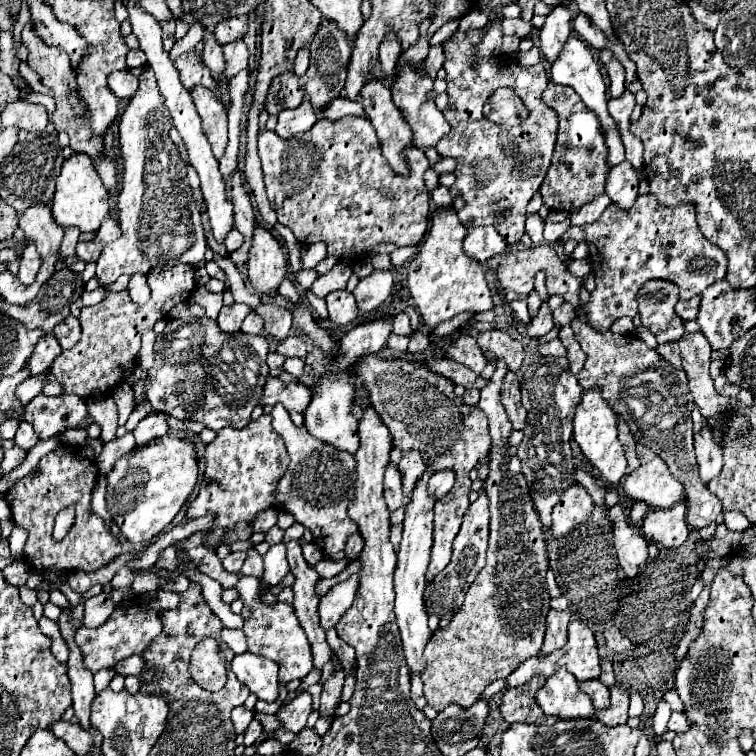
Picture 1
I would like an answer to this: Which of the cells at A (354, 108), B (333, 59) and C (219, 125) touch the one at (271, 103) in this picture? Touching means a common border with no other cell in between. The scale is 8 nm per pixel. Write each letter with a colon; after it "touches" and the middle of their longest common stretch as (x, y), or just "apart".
A: apart
B: touches (303, 87)
C: apart

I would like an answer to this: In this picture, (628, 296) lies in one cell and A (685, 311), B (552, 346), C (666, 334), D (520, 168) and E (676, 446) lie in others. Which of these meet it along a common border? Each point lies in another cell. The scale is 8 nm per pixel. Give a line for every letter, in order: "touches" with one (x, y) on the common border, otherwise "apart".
A: touches (690, 298)
B: apart
C: touches (655, 279)
D: apart
E: touches (595, 329)

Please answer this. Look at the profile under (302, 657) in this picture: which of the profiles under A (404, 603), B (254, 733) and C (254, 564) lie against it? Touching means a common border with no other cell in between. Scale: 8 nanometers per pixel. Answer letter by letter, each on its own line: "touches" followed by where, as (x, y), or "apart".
A: apart
B: apart
C: touches (251, 575)

